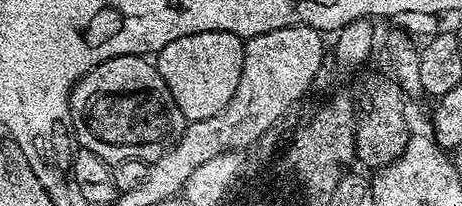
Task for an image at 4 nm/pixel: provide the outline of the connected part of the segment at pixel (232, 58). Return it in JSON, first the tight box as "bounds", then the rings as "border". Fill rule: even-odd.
{"bounds":[156,29,245,122],"border":[[[219,29],[172,39],[160,50],[156,55],[158,70],[187,122],[208,119],[228,107],[228,99],[236,95],[236,83],[240,83],[244,71],[245,50],[243,38]]]}

